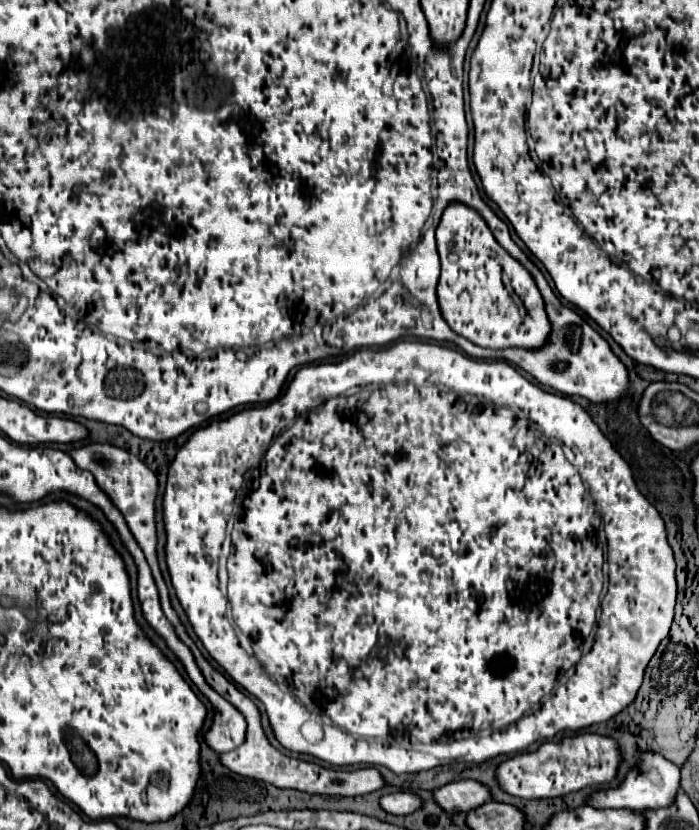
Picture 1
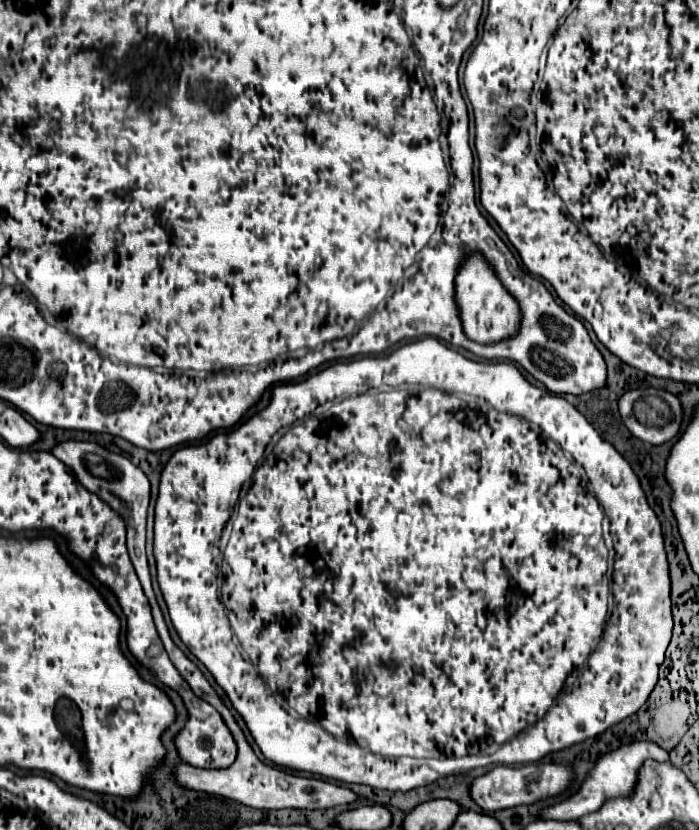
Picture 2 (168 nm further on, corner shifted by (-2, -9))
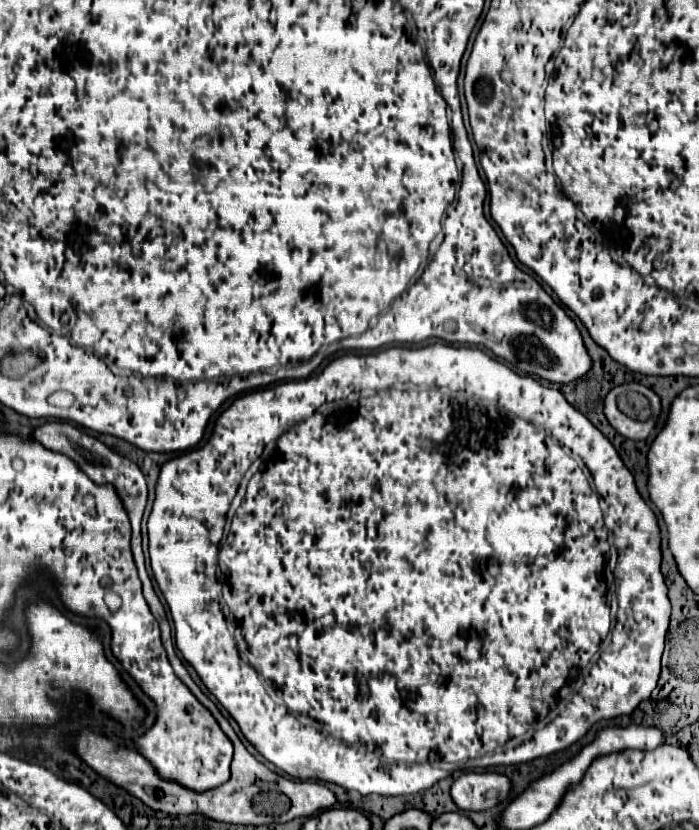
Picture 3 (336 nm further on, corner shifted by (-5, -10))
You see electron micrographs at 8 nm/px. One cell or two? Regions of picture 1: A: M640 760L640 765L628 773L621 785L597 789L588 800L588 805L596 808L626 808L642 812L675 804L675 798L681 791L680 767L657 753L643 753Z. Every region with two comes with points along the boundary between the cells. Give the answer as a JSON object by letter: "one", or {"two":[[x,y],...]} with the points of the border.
{"A":"one"}

